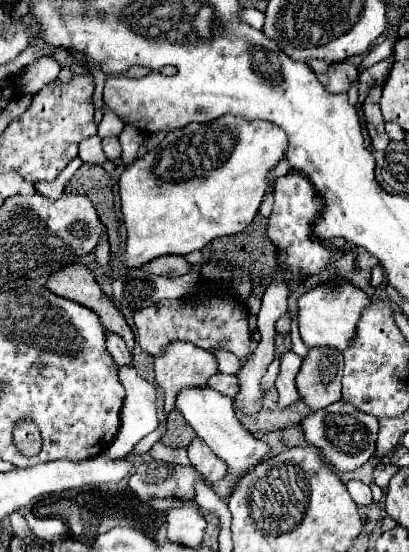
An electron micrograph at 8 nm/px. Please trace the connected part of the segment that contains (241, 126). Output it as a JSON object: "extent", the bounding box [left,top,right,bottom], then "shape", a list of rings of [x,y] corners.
{"extent":[119,117,287,267],"shape":[[[219,117],[211,123],[189,123],[183,129],[175,129],[171,133],[167,133],[167,137],[159,143],[159,147],[155,151],[149,151],[145,157],[137,159],[133,165],[129,165],[121,179],[119,179],[119,195],[121,195],[121,213],[125,219],[125,229],[127,229],[127,245],[125,245],[125,253],[121,257],[121,267],[141,267],[161,255],[189,255],[193,251],[199,251],[203,247],[207,247],[215,237],[223,237],[223,235],[233,235],[243,231],[255,217],[263,195],[269,191],[267,185],[267,173],[269,169],[273,169],[285,153],[287,147],[287,135],[277,129],[277,125],[269,123],[269,121],[245,121],[241,117]]]}

